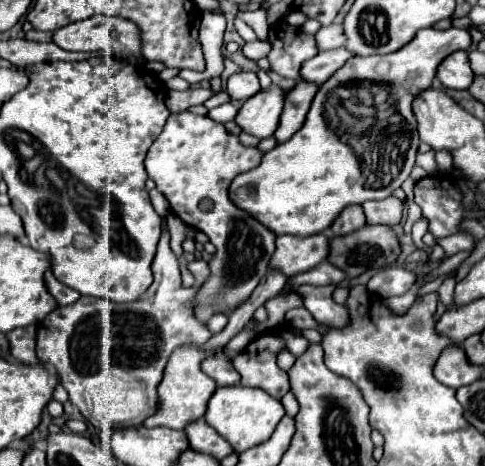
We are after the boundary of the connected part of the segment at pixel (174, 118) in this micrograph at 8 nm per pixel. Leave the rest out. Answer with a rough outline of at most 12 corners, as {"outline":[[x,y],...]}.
{"outline":[[190,111],[144,163],[186,225],[216,245],[196,317],[232,311],[266,275],[276,235],[238,209],[258,147]]}

